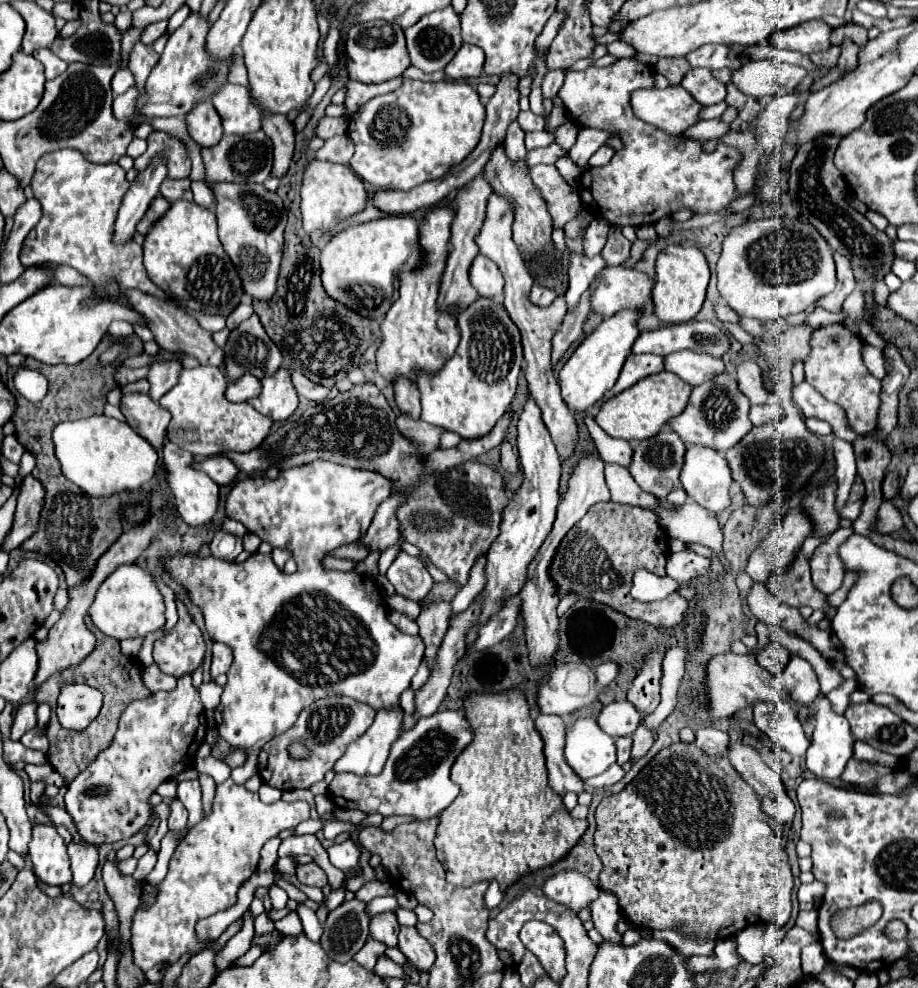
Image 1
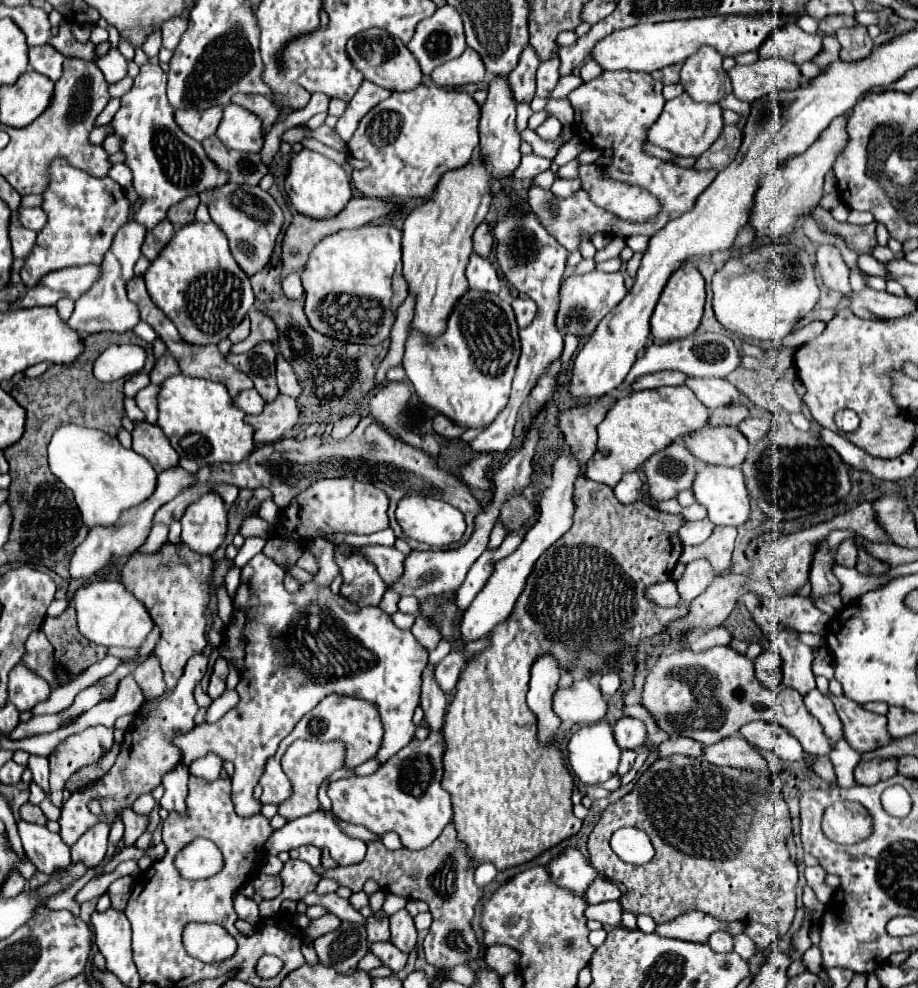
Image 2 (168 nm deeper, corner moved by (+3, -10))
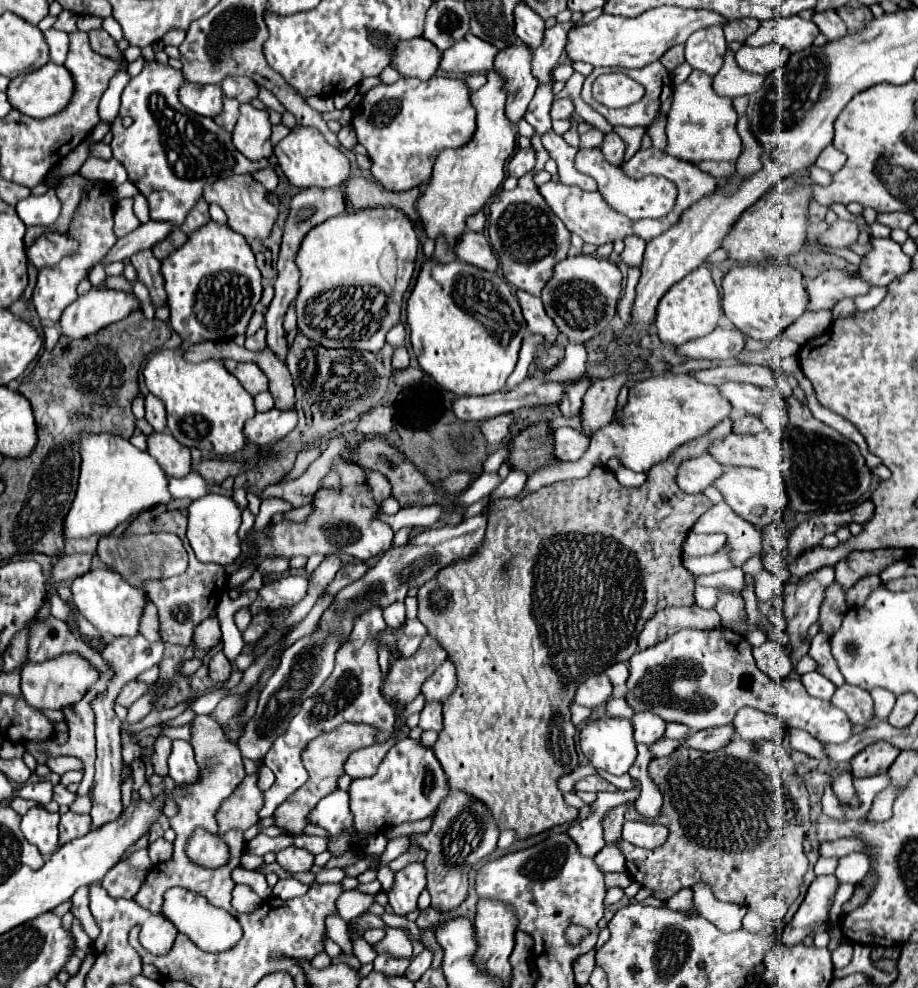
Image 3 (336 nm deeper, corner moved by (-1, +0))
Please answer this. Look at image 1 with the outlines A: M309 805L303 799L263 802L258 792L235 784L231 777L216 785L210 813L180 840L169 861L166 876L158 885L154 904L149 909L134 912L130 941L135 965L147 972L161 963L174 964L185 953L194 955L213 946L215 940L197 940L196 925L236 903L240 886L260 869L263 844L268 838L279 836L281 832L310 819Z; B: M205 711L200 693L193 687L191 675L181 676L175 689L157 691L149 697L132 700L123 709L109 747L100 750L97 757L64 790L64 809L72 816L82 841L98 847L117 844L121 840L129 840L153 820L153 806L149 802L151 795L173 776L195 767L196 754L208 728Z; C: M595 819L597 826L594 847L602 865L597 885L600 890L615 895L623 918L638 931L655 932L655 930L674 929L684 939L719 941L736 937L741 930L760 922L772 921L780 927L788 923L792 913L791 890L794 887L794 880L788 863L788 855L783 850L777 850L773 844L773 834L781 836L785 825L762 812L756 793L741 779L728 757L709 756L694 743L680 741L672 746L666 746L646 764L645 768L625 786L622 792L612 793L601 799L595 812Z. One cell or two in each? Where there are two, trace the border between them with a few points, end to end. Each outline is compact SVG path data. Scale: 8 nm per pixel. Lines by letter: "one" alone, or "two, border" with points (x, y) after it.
A: one
B: one
C: one

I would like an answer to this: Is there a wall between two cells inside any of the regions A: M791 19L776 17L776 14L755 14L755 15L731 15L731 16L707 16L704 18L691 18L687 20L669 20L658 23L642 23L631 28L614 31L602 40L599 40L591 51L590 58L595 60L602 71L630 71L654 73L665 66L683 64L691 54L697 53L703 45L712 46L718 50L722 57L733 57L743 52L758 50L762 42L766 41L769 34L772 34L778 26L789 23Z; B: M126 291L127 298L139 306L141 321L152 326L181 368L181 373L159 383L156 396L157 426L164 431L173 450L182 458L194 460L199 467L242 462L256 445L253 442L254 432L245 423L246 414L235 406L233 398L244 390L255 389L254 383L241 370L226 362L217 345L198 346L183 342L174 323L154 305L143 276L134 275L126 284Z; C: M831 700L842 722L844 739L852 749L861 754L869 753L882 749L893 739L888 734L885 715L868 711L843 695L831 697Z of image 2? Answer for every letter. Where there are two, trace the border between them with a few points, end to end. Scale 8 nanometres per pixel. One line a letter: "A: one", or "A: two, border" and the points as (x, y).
A: one
B: two, border (181, 373), (219, 381), (232, 398)
C: one

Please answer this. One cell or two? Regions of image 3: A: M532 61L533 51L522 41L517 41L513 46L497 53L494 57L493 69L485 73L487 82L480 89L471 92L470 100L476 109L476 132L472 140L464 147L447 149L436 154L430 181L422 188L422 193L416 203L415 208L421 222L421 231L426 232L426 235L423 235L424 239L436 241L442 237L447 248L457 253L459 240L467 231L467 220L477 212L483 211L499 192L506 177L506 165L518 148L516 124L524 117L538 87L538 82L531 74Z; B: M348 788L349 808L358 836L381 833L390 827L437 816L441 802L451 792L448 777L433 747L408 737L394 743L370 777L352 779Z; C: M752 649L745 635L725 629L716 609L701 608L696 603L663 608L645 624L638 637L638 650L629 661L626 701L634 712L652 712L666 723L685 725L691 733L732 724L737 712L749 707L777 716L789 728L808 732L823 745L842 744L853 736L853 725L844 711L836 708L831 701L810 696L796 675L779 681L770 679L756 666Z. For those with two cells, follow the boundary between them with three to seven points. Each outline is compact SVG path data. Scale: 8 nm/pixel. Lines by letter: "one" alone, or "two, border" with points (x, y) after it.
A: two, border (492, 69), (501, 78), (502, 89), (506, 95), (504, 103), (505, 116), (515, 126)
B: one
C: two, border (722, 625), (706, 629), (684, 628), (675, 631), (653, 645), (638, 650)

